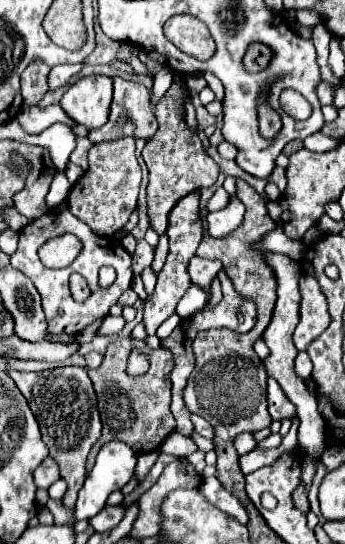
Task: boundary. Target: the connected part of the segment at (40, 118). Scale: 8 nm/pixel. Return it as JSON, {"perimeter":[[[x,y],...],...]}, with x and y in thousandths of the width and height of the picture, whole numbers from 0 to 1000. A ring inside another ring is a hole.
{"perimeter":[[[70,191],[70,199],[46,213],[46,221],[70,235],[70,243],[81,243],[81,246],[116,246],[139,232],[151,232],[157,224],[186,224],[197,232],[214,232],[214,224],[191,213],[191,206],[168,191],[151,191],[151,195],[133,195],[133,199]]]}

